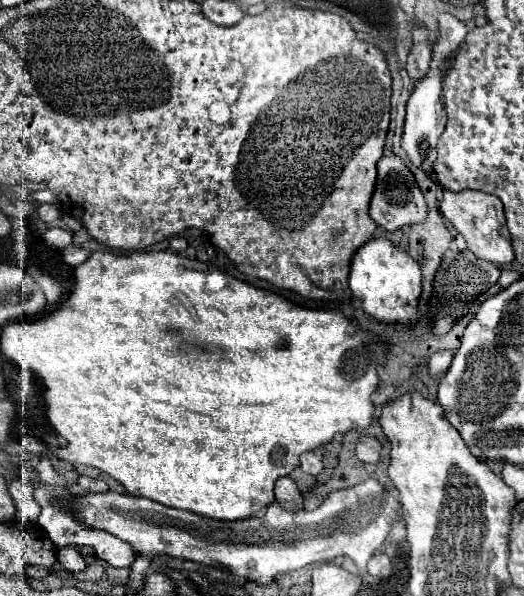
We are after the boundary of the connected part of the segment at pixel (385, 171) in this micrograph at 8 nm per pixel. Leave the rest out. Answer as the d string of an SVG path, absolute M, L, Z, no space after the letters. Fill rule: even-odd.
M397 155L381 157L377 163L377 185L371 197L369 215L379 227L387 231L397 231L403 225L413 225L427 217L427 203L423 199L423 193L409 167Z

